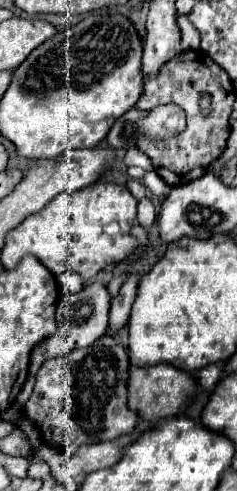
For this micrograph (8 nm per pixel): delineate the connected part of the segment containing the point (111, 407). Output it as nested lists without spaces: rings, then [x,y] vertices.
[[[104,334],[92,346],[44,362],[24,414],[38,426],[46,444],[76,454],[84,444],[128,436],[138,424],[138,412],[128,406],[130,356],[116,336]]]

